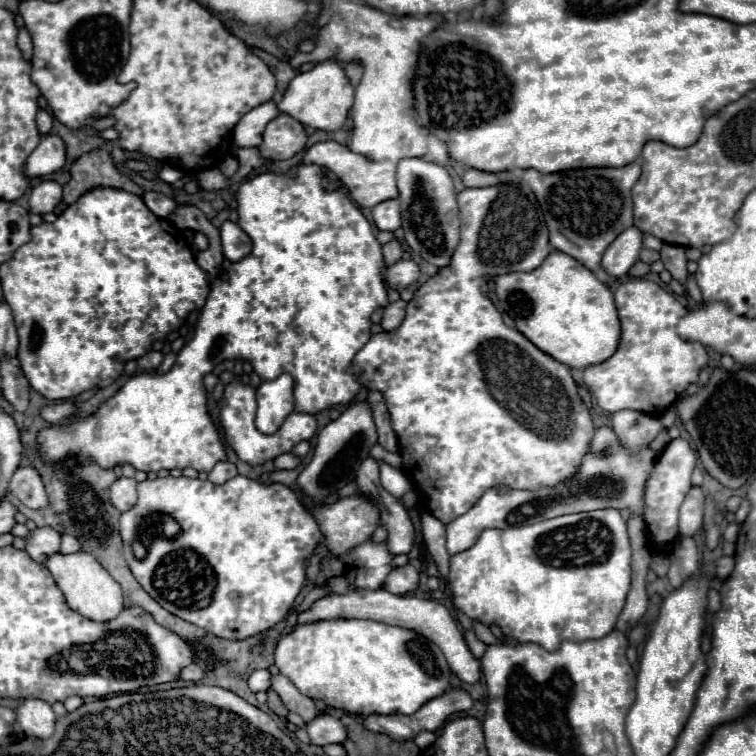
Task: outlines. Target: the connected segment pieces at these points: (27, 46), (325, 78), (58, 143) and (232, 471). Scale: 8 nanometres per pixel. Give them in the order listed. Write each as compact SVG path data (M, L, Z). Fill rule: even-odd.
M21 28L21 30L19 30L19 36L17 36L17 46L19 46L19 50L21 50L23 58L25 58L25 60L31 60L33 46L31 46L31 36L29 36L29 32L27 32L25 28Z
M329 58L323 62L317 62L311 70L297 74L287 92L283 94L283 100L279 102L279 110L293 116L305 126L319 128L319 130L337 130L345 124L349 108L353 106L353 86L341 68L339 60Z
M45 134L25 164L27 176L47 176L65 164L65 142L59 136Z
M217 462L217 466L213 466L213 470L209 472L209 480L213 482L213 484L225 484L227 480L231 480L231 478L235 478L237 476L237 468L235 468L235 464L231 464L231 462Z

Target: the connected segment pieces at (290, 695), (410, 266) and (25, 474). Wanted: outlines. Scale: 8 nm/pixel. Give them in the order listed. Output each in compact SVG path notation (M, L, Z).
M283 674L271 678L271 688L279 694L279 698L281 698L283 704L287 706L287 710L299 714L299 716L305 720L305 724L311 722L311 720L319 714L315 702L313 702L311 698L303 696L303 694L291 684L291 680L285 678Z
M397 260L395 264L387 266L385 280L397 292L401 292L407 286L411 286L413 282L417 282L417 278L419 278L419 266L413 260Z
M31 466L17 468L17 472L11 478L11 494L17 496L29 508L47 506L47 494L45 494L41 474Z

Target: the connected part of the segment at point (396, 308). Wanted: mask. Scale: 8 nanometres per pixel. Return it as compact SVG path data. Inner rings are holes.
M397 300L397 302L389 304L389 306L385 306L383 322L381 322L381 326L383 326L385 332L397 330L397 326L399 326L399 324L403 322L403 318L405 318L405 306L407 306L405 300Z

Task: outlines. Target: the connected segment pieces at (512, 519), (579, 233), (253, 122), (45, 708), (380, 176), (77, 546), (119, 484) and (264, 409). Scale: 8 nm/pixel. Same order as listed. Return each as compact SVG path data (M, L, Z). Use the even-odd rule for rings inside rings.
M609 426L595 428L591 446L581 460L579 472L565 482L557 482L557 486L541 486L537 490L511 490L511 488L491 488L477 500L477 504L447 524L447 550L449 554L457 554L473 546L479 534L487 528L509 528L521 524L533 524L547 518L557 518L573 512L591 512L601 508L627 510L629 514L643 516L643 492L649 474L653 474L657 454L645 446L639 450L627 450L617 434Z
M631 162L623 168L583 168L555 174L541 174L537 170L525 170L523 182L533 190L549 228L549 242L583 262L589 270L601 270L601 258L605 248L629 226L633 226L633 202L631 188L641 176L641 166Z
M273 100L263 102L261 106L247 112L233 130L233 140L239 148L257 148L261 144L261 134L265 126L279 114Z
M25 698L17 708L17 722L31 738L49 738L55 728L55 714L47 702L39 698Z
M327 140L327 142L317 142L313 144L303 158L303 164L319 164L319 166L327 166L329 170L333 170L333 174L337 178L343 180L343 184L349 188L349 196L359 204L359 206L369 206L373 208L375 204L389 200L389 198L397 198L397 164L393 162L373 162L371 158L365 158L363 154L355 154L351 152L347 146Z
M63 534L61 540L61 554L71 554L71 552L79 552L81 550L81 542L77 542L77 538L73 538L71 534Z
M117 478L111 488L109 488L109 496L111 496L111 502L117 510L125 512L129 510L135 502L137 502L137 482L133 478Z
M281 374L277 380L263 382L257 390L257 404L259 404L257 418L255 418L257 430L263 434L275 434L283 424L285 416L293 412L293 378L289 374Z

